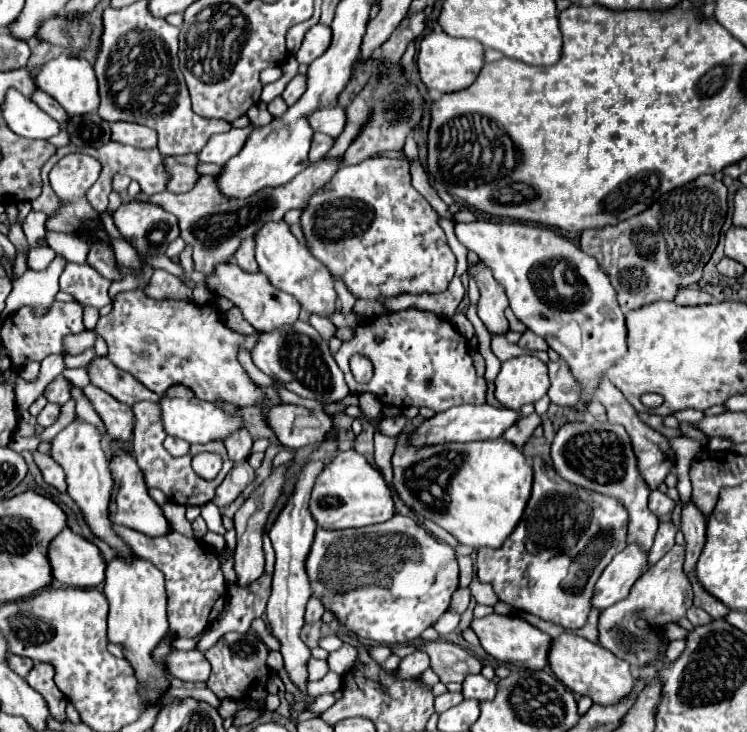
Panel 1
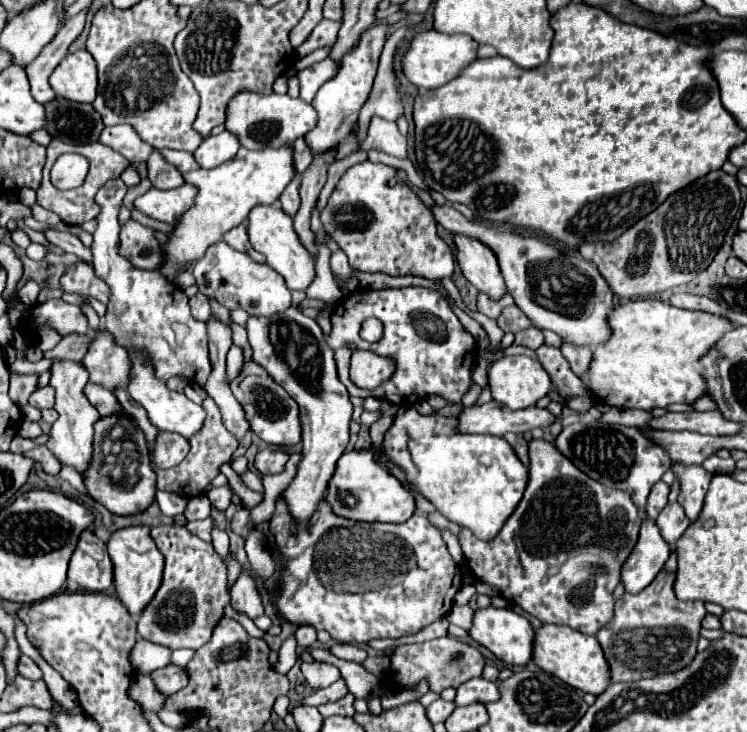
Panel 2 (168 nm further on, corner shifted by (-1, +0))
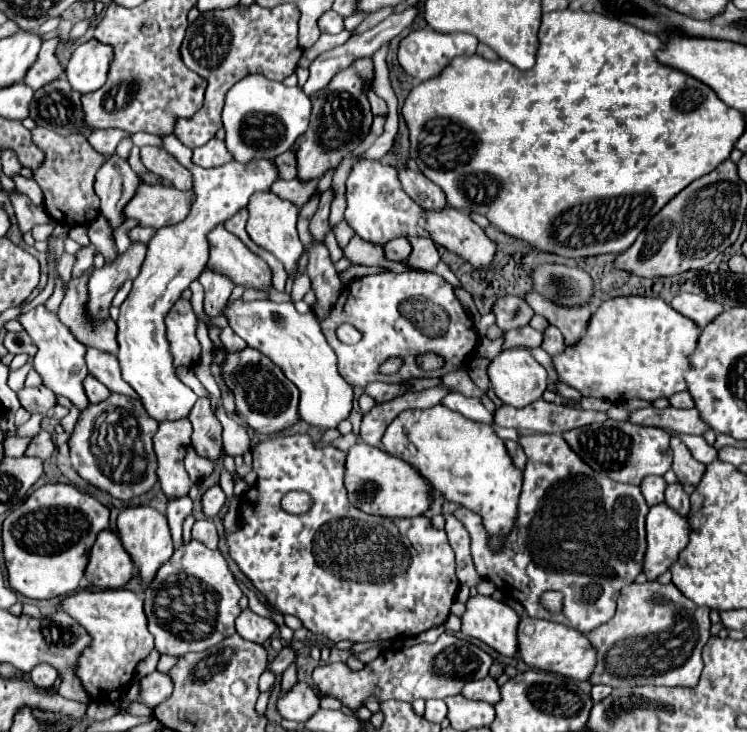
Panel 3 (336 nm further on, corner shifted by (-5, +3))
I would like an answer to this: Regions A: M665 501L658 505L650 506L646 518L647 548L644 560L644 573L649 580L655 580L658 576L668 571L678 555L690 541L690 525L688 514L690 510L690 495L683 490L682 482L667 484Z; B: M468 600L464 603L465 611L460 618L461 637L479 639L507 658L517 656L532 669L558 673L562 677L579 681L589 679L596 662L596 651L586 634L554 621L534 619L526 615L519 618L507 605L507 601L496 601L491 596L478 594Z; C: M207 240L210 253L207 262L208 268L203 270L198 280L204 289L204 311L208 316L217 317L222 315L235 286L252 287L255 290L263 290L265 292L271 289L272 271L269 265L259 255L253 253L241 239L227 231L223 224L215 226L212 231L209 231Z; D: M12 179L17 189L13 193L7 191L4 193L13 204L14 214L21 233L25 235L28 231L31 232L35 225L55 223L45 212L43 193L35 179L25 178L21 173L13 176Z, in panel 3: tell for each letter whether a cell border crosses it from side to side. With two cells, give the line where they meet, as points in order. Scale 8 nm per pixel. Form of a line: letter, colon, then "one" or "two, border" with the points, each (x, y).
A: two, border (663, 502), (666, 502), (678, 513), (687, 516)
B: two, border (520, 618), (516, 626), (517, 656)
C: two, border (208, 268), (212, 267), (221, 274), (224, 274), (235, 285)
D: two, border (16, 190), (22, 192), (34, 204), (42, 206)

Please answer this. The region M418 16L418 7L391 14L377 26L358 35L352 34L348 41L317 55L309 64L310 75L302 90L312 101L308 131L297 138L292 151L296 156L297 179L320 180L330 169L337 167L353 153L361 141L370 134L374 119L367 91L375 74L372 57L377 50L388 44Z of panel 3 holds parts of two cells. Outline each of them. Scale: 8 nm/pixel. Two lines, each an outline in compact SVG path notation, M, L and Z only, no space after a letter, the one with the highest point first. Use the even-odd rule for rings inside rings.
M412 6L405 9L403 12L391 14L384 21L380 21L377 26L365 31L358 35L352 34L348 41L345 41L343 45L339 45L329 51L324 51L320 55L317 55L313 61L309 64L310 75L302 90L307 96L314 96L316 91L324 89L324 87L331 82L331 78L337 74L337 72L347 69L347 67L353 65L353 62L364 59L372 58L377 50L388 44L395 36L399 35L406 27L410 27L413 24L416 16L418 16L418 7Z
M372 58L359 59L353 65L337 72L324 89L310 96L312 101L308 131L297 138L292 151L296 156L297 179L320 180L330 169L337 167L353 153L361 141L370 134L374 119L367 91L375 74Z

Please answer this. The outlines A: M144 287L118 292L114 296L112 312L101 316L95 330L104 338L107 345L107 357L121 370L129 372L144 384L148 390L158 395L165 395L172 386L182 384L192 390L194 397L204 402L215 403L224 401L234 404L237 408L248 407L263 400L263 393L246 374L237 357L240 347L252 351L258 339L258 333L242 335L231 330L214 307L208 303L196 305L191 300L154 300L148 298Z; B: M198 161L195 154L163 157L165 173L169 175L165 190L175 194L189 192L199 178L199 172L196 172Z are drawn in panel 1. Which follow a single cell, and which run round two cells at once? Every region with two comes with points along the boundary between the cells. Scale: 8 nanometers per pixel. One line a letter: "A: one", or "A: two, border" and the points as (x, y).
A: one
B: one

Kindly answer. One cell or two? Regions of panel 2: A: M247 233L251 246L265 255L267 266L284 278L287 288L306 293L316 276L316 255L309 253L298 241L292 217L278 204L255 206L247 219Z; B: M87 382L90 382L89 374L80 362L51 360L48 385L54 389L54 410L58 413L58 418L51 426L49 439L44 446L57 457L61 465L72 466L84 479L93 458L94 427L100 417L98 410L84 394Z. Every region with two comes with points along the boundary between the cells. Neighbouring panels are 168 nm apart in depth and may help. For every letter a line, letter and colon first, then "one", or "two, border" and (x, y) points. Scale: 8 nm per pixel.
A: one
B: one

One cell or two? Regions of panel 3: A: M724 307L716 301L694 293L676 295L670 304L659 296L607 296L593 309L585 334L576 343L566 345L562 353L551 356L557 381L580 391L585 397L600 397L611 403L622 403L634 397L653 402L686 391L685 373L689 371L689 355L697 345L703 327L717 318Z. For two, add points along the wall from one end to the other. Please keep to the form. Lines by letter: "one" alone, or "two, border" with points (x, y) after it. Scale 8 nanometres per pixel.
A: two, border (669, 304), (686, 316), (700, 330)

